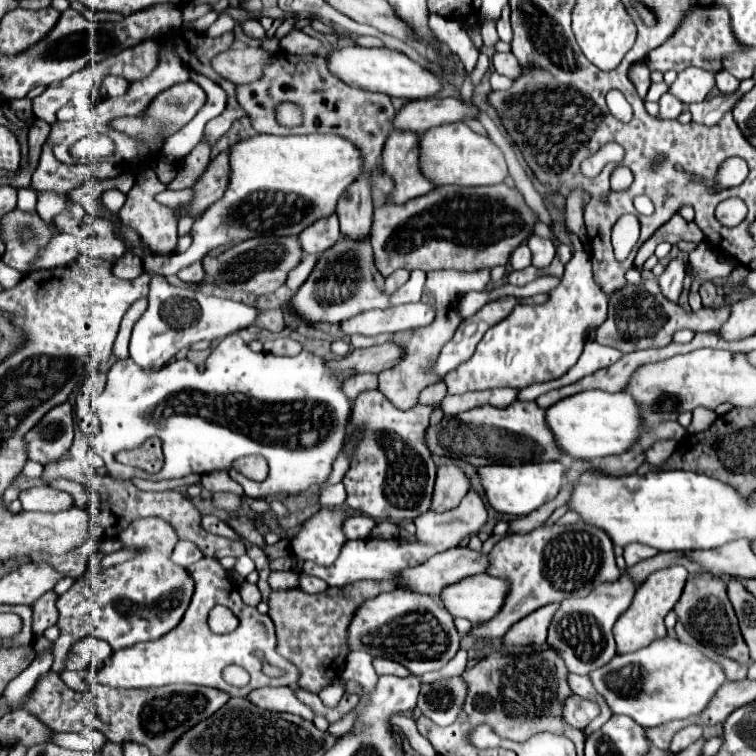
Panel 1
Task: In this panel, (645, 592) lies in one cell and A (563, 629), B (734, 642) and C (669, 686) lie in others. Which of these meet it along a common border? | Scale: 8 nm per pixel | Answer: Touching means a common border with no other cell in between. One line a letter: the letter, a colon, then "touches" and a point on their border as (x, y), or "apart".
A: touches (619, 618)
B: touches (681, 592)
C: touches (643, 646)

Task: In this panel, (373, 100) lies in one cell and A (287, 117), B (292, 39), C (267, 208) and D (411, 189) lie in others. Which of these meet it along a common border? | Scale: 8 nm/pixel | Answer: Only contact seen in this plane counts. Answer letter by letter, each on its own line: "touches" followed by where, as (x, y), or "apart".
A: touches (292, 104)
B: touches (300, 54)
C: touches (324, 133)
D: touches (384, 145)

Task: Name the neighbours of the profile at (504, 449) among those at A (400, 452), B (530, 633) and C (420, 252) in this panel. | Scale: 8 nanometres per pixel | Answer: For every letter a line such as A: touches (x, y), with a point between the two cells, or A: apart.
A: touches (481, 406)
B: apart
C: apart

